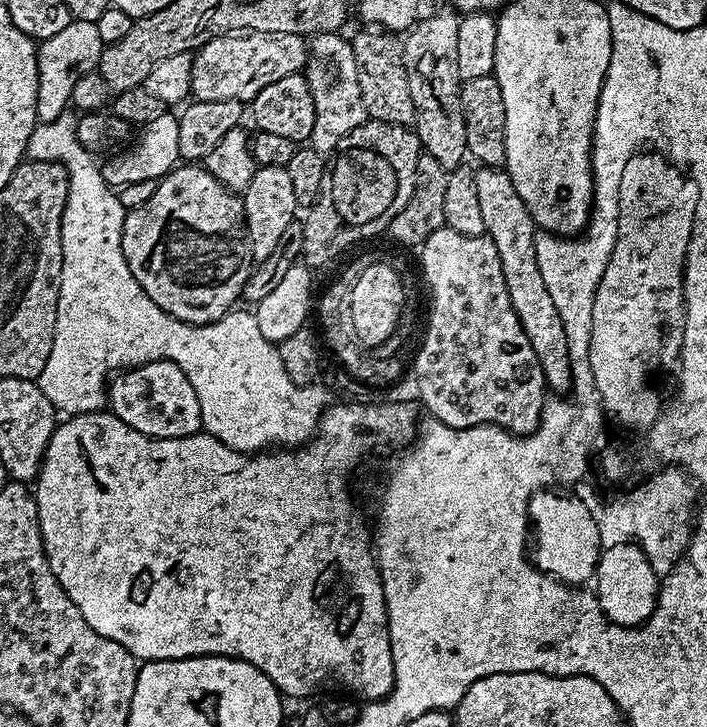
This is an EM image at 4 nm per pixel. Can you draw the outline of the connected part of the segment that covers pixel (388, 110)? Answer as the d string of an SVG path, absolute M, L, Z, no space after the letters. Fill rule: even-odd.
M368 26L350 43L354 50L354 62L358 66L358 86L362 90L365 113L371 119L384 124L412 126L416 123L414 98L410 98L410 82L404 65L404 45L395 32Z

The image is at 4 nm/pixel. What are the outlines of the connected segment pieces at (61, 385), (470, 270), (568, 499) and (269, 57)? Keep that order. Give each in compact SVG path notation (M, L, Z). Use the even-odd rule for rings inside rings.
M65 110L52 122L37 123L26 153L29 161L59 162L68 171L68 197L62 214L64 261L54 346L38 381L42 394L60 414L98 412L106 404L110 374L152 360L173 360L198 394L200 423L209 436L249 454L273 446L307 445L330 404L323 383L295 384L282 366L279 347L262 338L255 311L233 310L213 324L187 324L166 314L147 296L122 254L126 210L106 182L97 157L78 142L77 117L71 114Z
M445 226L445 227L442 227L442 228L439 228L439 229L438 229L438 230L434 230L434 234L430 234L430 238L426 238L426 242L425 242L425 243L424 243L424 245L423 245L423 246L422 246L422 247L421 247L421 248L420 248L420 249L419 249L419 252L420 252L420 268L421 268L421 270L422 270L422 271L424 271L424 280L425 280L425 282L426 282L426 283L428 283L428 288L429 288L429 290L430 290L430 291L432 291L432 309L430 309L430 310L429 310L429 312L428 312L428 329L426 329L426 330L425 330L425 332L424 332L424 341L422 341L422 342L421 342L421 344L420 344L420 349L418 349L418 350L417 350L417 352L416 352L416 392L417 392L417 394L418 394L418 395L420 395L420 400L421 400L421 401L420 401L420 400L419 400L419 403L420 403L420 404L421 404L421 405L422 405L422 408L423 408L423 404L422 404L422 403L424 403L424 408L425 408L425 410L426 410L426 411L428 411L428 413L427 413L427 415L428 415L428 416L429 416L429 417L431 417L431 419L433 419L433 420L437 420L437 421L438 421L438 422L442 422L442 423L443 423L443 424L445 424L445 425L446 425L446 426L450 426L450 427L451 427L451 428L473 428L473 427L474 427L474 426L478 426L478 425L479 425L479 424L493 424L493 425L494 425L494 426L495 426L495 428L504 428L504 429L505 429L505 430L506 430L506 431L507 431L507 432L513 432L513 434L514 434L514 435L516 435L516 436L529 436L529 435L530 435L530 434L531 434L531 432L534 432L534 431L536 431L536 429L537 429L537 427L538 427L538 425L539 425L539 422L540 422L540 417L541 417L541 416L543 416L543 415L545 415L545 412L546 412L546 408L544 408L544 392L545 392L545 393L546 393L546 385L545 385L545 383L544 383L544 375L543 375L543 374L542 374L542 366L541 366L541 365L540 365L540 363L539 363L539 362L538 362L538 358L537 358L537 357L536 357L536 355L535 355L535 354L534 354L534 346L530 346L530 338L528 338L528 337L527 337L527 336L526 336L526 330L524 330L524 329L523 329L523 328L522 328L522 322L521 322L521 321L520 321L520 319L519 319L519 318L518 318L518 314L516 314L516 313L515 313L515 312L514 312L514 306L513 306L513 305L512 305L512 303L511 303L511 302L510 302L510 294L509 294L509 293L508 293L508 291L507 291L507 290L506 290L506 278L504 278L504 277L503 277L503 276L502 276L502 262L501 262L501 261L500 261L500 259L499 259L499 258L498 258L498 249L496 249L496 248L495 248L495 246L494 246L494 242L493 242L493 241L492 241L492 240L491 240L491 239L490 239L490 238L489 238L489 237L488 237L488 235L486 235L486 234L485 234L485 235L483 235L483 236L467 236L467 235L466 235L466 234L458 234L458 230L450 230L450 229L449 229L449 228L447 228L447 227L446 227L446 226Z
M555 489L535 492L528 500L528 519L536 536L536 550L532 560L541 572L555 577L560 583L582 586L595 575L602 547L598 526L584 502L576 494L560 494Z
M249 32L219 36L203 44L193 55L192 96L206 102L251 102L258 90L266 90L266 86L287 76L303 73L308 63L308 50L305 37L293 32Z

